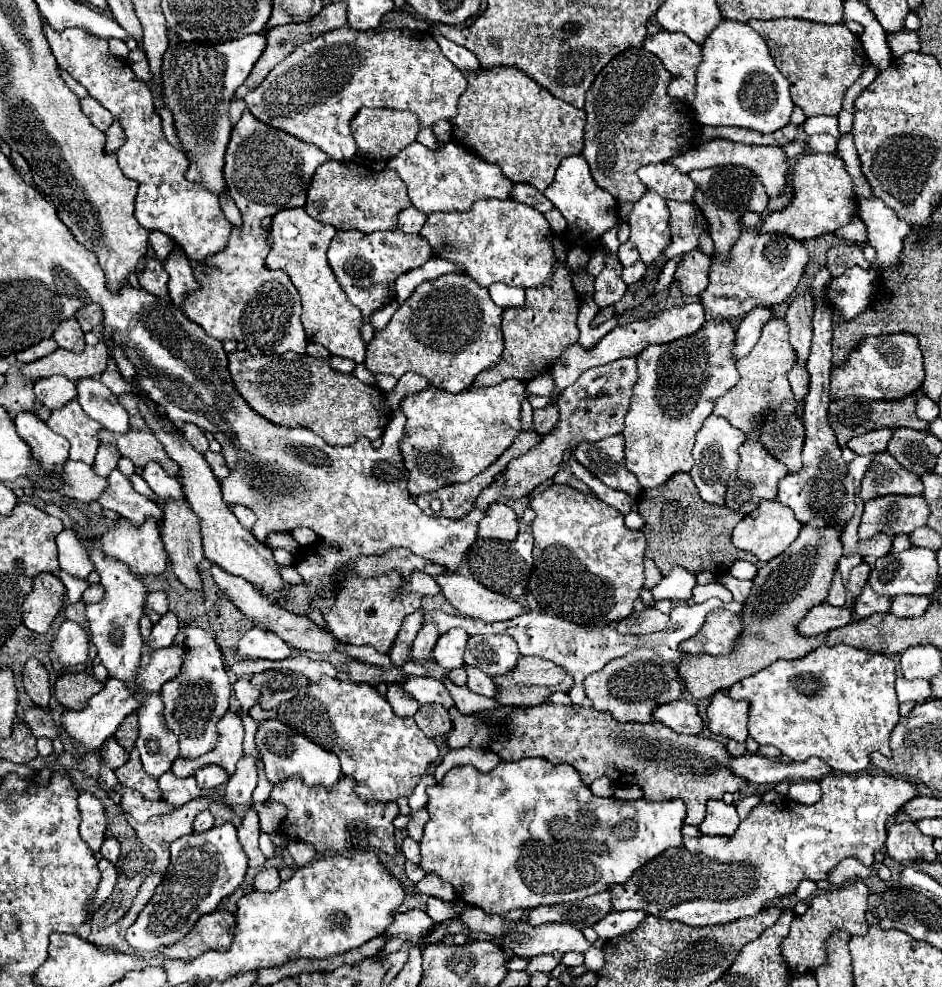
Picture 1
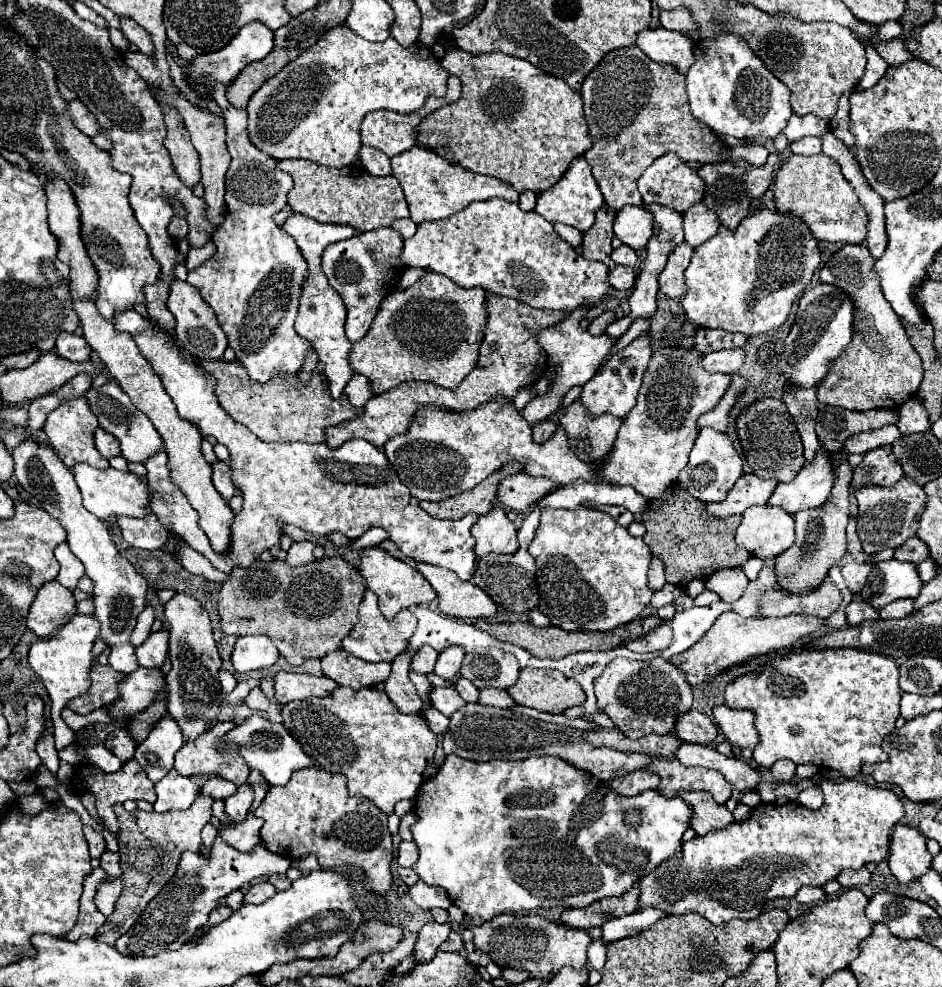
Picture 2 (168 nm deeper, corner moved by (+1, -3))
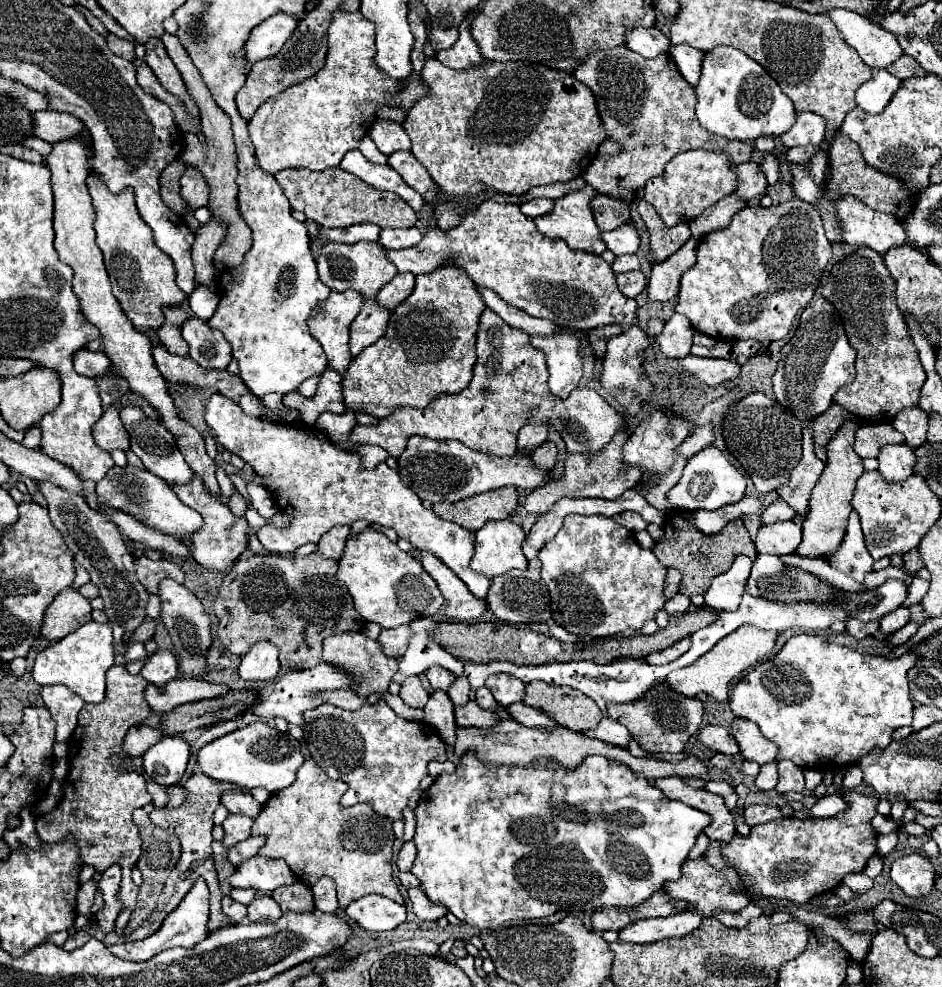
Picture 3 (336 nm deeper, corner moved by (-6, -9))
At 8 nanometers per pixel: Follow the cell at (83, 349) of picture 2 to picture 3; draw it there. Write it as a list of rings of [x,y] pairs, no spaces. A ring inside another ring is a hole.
[[[80,349],[74,353],[74,369],[80,375],[86,377],[100,377],[108,371],[110,361],[106,355],[102,355],[102,351],[88,351],[88,349]]]

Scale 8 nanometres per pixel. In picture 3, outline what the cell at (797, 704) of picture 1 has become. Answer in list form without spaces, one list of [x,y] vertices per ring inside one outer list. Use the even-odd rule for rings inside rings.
[[[796,635],[788,639],[778,655],[774,655],[770,661],[758,665],[746,677],[742,677],[734,685],[730,695],[730,709],[734,711],[734,715],[758,723],[766,739],[778,745],[776,759],[770,765],[760,767],[756,787],[762,791],[770,791],[776,787],[778,763],[782,759],[790,759],[800,769],[816,769],[828,773],[854,765],[860,757],[868,755],[872,749],[888,747],[892,743],[892,733],[898,727],[912,723],[914,705],[908,697],[906,673],[914,665],[914,661],[916,655],[912,653],[904,653],[898,659],[888,659],[858,653],[842,645],[832,645],[820,637]]]

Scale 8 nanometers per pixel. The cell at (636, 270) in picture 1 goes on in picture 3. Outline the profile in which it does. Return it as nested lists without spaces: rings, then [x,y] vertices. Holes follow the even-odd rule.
[[[642,271],[618,273],[618,275],[616,275],[616,281],[618,281],[618,289],[620,289],[626,297],[638,297],[638,295],[646,289],[646,279],[644,279]]]

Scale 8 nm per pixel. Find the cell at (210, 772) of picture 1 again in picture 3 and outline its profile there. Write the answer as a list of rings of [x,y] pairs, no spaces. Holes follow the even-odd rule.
[[[230,789],[222,793],[222,805],[230,811],[230,813],[242,813],[242,815],[250,815],[250,817],[258,817],[258,813],[262,811],[262,805],[246,791],[242,789]]]

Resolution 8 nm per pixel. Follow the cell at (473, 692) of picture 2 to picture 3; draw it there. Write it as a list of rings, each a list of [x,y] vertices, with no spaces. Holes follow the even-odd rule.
[[[480,687],[480,689],[476,689],[476,703],[484,709],[484,711],[492,711],[494,715],[498,715],[500,719],[508,719],[511,718],[498,703],[496,703],[496,699],[492,697],[492,693],[486,689],[486,687]]]

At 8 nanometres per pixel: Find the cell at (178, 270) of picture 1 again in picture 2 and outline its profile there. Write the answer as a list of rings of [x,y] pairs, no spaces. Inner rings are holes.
[[[175,279],[171,283],[171,293],[169,293],[169,299],[167,299],[167,307],[169,307],[169,311],[173,313],[173,317],[177,321],[177,327],[175,327],[177,341],[181,343],[181,347],[187,353],[195,355],[195,359],[199,359],[199,361],[201,359],[223,359],[223,351],[227,349],[227,337],[221,331],[213,309],[203,301],[201,293],[193,285],[189,285],[187,281]]]

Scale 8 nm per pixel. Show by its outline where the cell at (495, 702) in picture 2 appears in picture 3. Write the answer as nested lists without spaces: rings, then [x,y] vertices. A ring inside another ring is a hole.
[[[512,703],[506,707],[508,715],[524,727],[554,727],[556,721],[550,719],[544,711],[528,707],[526,703]]]

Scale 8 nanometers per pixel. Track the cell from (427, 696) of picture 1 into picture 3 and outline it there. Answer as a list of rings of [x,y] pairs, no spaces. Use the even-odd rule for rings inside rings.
[[[472,699],[466,705],[456,705],[454,707],[454,717],[456,717],[456,723],[460,727],[470,727],[470,725],[474,725],[474,727],[492,727],[498,721],[496,715],[480,709],[476,705],[476,701],[472,701]]]

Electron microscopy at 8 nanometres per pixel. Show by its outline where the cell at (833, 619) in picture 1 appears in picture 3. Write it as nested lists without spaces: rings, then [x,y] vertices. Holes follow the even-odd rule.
[[[742,625],[742,627],[738,627],[738,631],[732,631],[730,635],[726,635],[720,643],[716,643],[716,647],[712,647],[712,651],[708,651],[706,655],[696,659],[692,665],[672,671],[666,677],[666,681],[674,691],[678,691],[686,697],[696,697],[700,693],[706,693],[706,695],[714,697],[716,701],[726,701],[730,681],[734,677],[742,675],[744,671],[748,671],[750,667],[754,667],[764,657],[772,655],[776,637],[778,637],[776,631],[764,631],[754,625]]]

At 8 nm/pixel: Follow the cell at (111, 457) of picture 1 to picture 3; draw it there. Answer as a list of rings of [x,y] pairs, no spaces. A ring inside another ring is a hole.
[[[112,405],[108,411],[104,411],[100,421],[94,425],[94,439],[96,439],[96,445],[100,445],[108,453],[112,453],[114,449],[128,451],[130,441],[128,441],[126,429],[120,423],[118,405]]]

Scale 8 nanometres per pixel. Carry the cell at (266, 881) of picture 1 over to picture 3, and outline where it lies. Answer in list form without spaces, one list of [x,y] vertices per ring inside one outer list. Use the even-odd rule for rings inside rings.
[[[260,895],[248,905],[248,919],[250,921],[276,921],[282,915],[280,905],[270,895]]]

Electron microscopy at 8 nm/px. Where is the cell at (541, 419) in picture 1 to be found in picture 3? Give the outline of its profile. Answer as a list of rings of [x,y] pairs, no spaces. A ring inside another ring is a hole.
[[[544,441],[540,447],[536,447],[532,451],[532,459],[534,463],[540,467],[540,469],[552,469],[554,463],[556,463],[556,455],[558,455],[558,449],[552,441]]]

